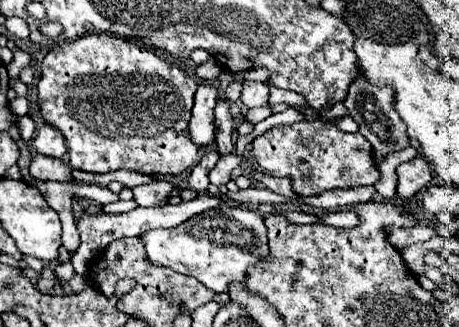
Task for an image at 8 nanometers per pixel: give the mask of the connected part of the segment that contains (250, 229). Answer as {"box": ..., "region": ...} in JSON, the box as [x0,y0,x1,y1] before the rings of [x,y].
{"box":[142,203,270,293],"region":[[[226,203],[214,211],[194,215],[180,227],[146,231],[142,233],[142,243],[154,265],[172,267],[182,275],[192,275],[216,293],[228,291],[230,283],[244,283],[248,279],[248,267],[270,257],[264,219],[254,211]]]}

